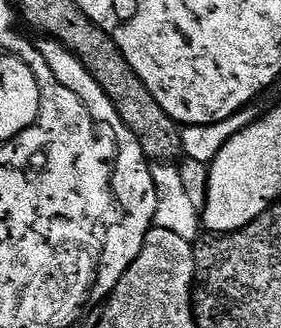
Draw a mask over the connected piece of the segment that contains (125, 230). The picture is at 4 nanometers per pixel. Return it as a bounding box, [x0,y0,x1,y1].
[91,104,157,302]

